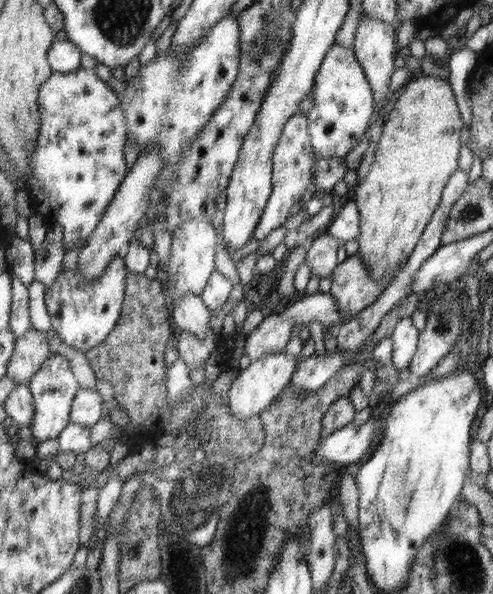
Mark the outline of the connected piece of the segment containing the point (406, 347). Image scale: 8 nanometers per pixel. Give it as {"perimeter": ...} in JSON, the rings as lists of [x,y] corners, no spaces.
{"perimeter":[[[402,318],[389,337],[393,344],[392,361],[396,369],[402,370],[408,367],[417,351],[420,338],[418,328],[414,326],[412,318]]]}

